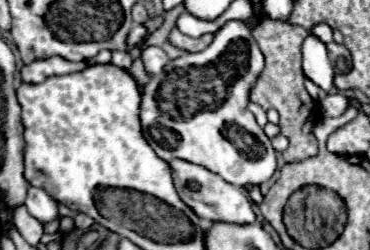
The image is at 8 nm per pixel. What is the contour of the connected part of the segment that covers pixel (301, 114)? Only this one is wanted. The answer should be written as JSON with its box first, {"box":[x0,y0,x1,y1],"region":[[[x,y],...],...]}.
{"box":[251,17,318,163],"region":[[[263,17],[259,21],[259,25],[253,29],[255,41],[259,45],[259,49],[265,55],[265,69],[261,73],[261,77],[257,79],[255,87],[251,89],[251,101],[261,105],[263,109],[277,109],[281,115],[281,133],[289,139],[289,149],[283,151],[283,159],[287,163],[299,163],[303,159],[309,159],[318,153],[317,140],[313,137],[313,133],[305,135],[301,131],[301,125],[311,117],[311,113],[315,113],[315,103],[309,97],[307,89],[303,95],[303,85],[301,79],[303,77],[303,69],[301,69],[301,45],[305,41],[305,37],[309,35],[309,31],[299,31],[297,25],[289,25],[289,23],[281,23],[281,21],[273,21],[269,17]]]}

